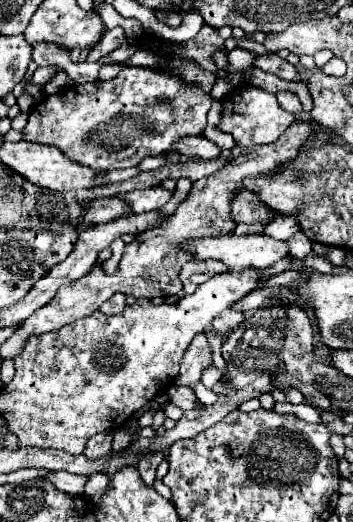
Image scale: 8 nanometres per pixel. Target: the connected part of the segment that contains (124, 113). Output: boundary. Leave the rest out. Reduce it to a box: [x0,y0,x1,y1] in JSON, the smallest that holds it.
[22,66,212,172]

